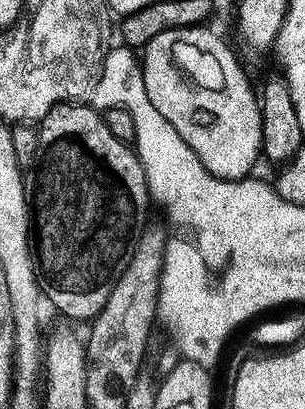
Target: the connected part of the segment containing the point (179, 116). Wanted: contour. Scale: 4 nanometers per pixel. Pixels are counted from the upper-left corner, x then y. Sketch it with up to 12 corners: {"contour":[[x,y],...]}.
{"contour":[[208,26],[142,50],[154,110],[220,180],[262,156],[262,114]]}

